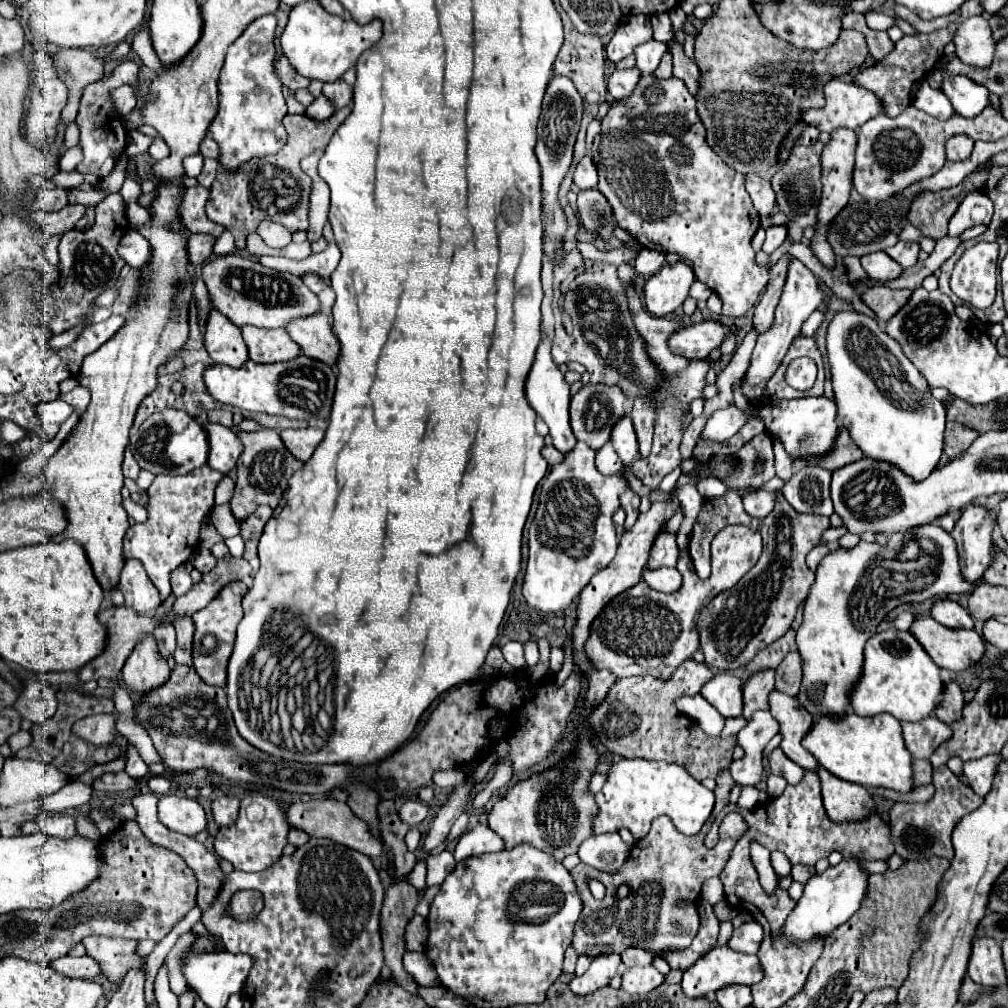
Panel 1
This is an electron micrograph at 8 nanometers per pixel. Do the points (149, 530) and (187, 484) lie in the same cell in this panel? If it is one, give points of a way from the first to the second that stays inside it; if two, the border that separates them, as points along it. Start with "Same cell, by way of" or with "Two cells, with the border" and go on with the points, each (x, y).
Same cell, by way of (155, 517), (177, 499)

